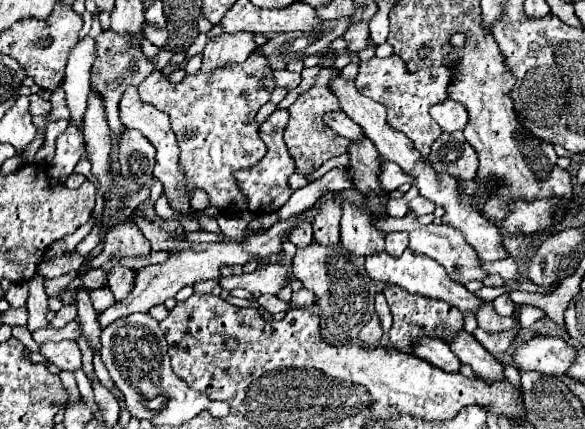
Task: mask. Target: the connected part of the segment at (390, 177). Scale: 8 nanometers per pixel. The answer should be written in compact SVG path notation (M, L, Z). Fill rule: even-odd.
M381 162L381 174L379 174L379 184L385 192L397 190L401 184L411 182L414 186L414 195L418 196L419 191L415 186L416 182L413 177L405 174L403 170L394 162Z

